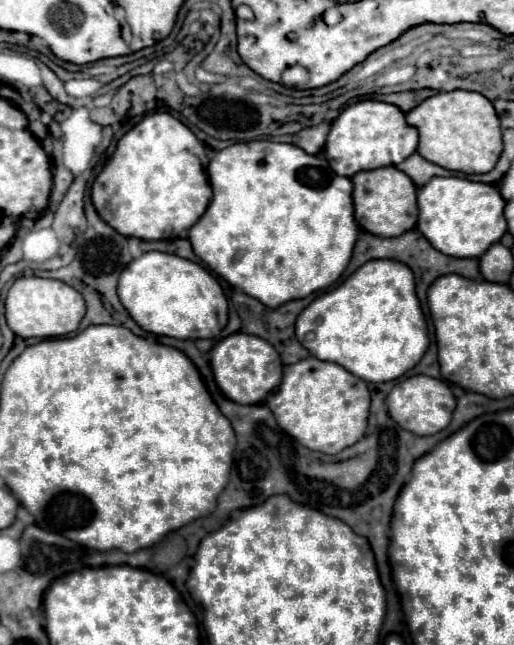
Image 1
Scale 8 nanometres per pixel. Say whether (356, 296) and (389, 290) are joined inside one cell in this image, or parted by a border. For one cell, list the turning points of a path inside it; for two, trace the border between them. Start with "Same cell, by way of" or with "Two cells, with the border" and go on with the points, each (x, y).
Same cell, by way of (379, 296)

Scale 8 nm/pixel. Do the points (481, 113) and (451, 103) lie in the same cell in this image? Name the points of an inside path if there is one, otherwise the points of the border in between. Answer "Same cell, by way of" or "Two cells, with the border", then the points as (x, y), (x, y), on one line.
Same cell, by way of (467, 109)

